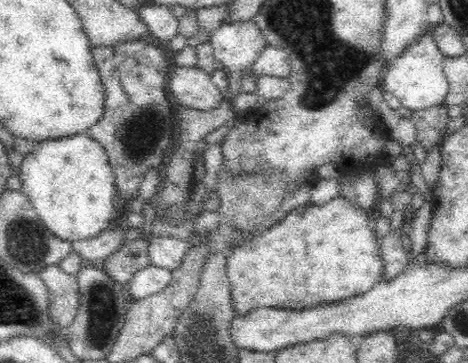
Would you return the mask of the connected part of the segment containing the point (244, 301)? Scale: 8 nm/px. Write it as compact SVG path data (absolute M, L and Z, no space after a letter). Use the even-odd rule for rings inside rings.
M342 196L322 206L308 203L285 215L276 226L229 250L227 277L234 312L246 316L256 309L299 311L322 303L338 303L363 295L381 281L382 255L374 230L376 213L358 209L356 204Z

